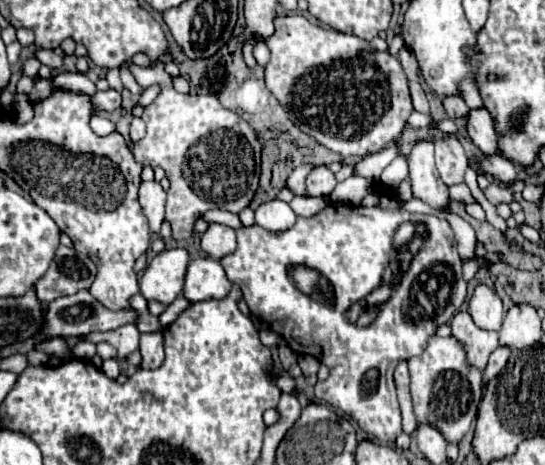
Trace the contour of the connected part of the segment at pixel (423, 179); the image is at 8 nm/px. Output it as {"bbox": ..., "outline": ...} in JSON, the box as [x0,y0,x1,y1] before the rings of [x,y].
{"bbox":[408,139,450,207],"outline":[[[428,139],[418,141],[410,151],[408,167],[410,167],[410,183],[414,197],[422,199],[430,207],[446,207],[450,197],[448,197],[448,187],[438,177],[434,165],[434,141]]]}

